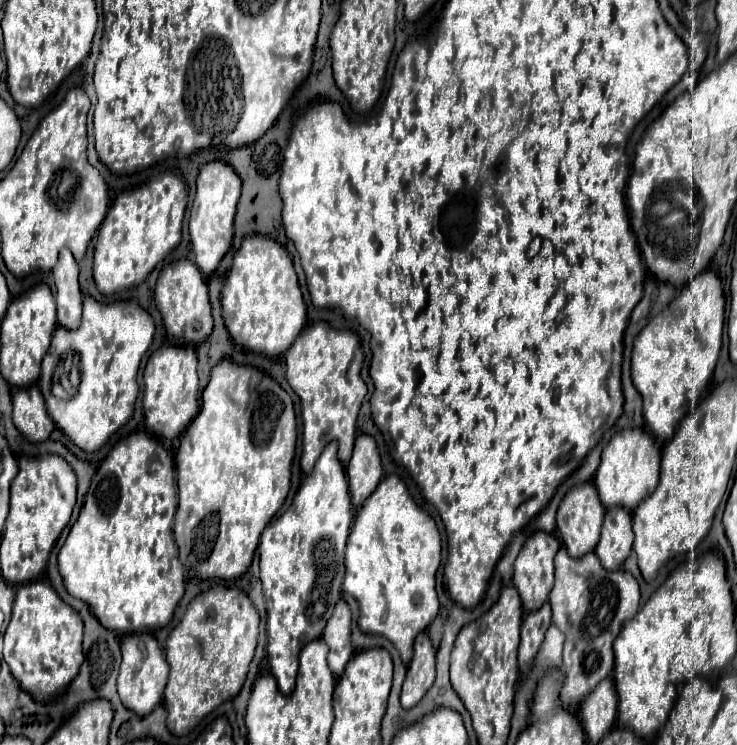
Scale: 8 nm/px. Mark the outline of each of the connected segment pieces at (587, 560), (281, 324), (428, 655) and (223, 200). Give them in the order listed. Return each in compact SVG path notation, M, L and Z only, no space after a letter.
M565 546L555 556L555 584L549 594L553 608L553 624L565 634L563 672L565 684L561 702L577 708L603 678L613 674L613 640L621 626L639 610L639 584L629 570L609 572L601 566L595 552L571 558Z
M251 234L233 256L221 292L223 320L231 338L253 352L281 356L305 326L305 302L293 268L293 258L271 236Z
M419 634L413 644L413 660L409 662L407 678L403 682L401 706L413 708L435 680L435 648L427 634Z
M213 160L213 162L205 162L199 168L197 192L189 216L189 234L191 234L195 264L201 268L205 276L213 274L213 270L219 266L221 258L231 246L233 216L239 196L241 196L241 178L237 176L237 172L233 172L233 168L229 168L229 164L223 164L221 160Z

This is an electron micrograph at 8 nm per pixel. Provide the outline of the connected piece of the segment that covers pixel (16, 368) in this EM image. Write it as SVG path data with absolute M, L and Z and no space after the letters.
M43 282L33 286L29 292L13 298L1 322L1 374L13 388L25 388L35 384L41 372L41 360L49 350L51 334L57 326L55 296Z

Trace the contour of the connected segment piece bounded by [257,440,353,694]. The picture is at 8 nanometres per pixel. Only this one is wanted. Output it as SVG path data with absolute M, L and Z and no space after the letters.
M329 442L313 472L301 482L293 504L261 534L259 566L267 602L267 656L279 690L289 694L295 686L297 656L301 648L323 634L325 624L341 598L343 552L353 522L349 486L337 458L337 442Z

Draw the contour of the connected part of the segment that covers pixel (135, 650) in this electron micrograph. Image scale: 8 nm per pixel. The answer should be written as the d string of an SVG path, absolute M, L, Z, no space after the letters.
M137 632L137 634L125 636L121 640L121 654L123 654L123 662L121 662L119 678L117 678L121 702L125 704L125 708L137 712L139 716L147 716L155 708L155 704L161 702L163 690L167 684L169 666L165 664L165 654L159 648L153 634L149 632Z

